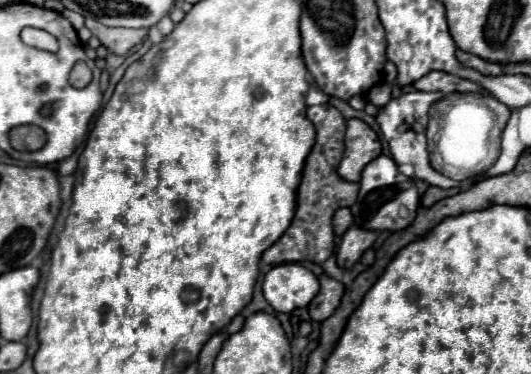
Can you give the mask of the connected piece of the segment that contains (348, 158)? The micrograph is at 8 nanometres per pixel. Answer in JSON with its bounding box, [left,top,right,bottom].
[337,120,381,182]

